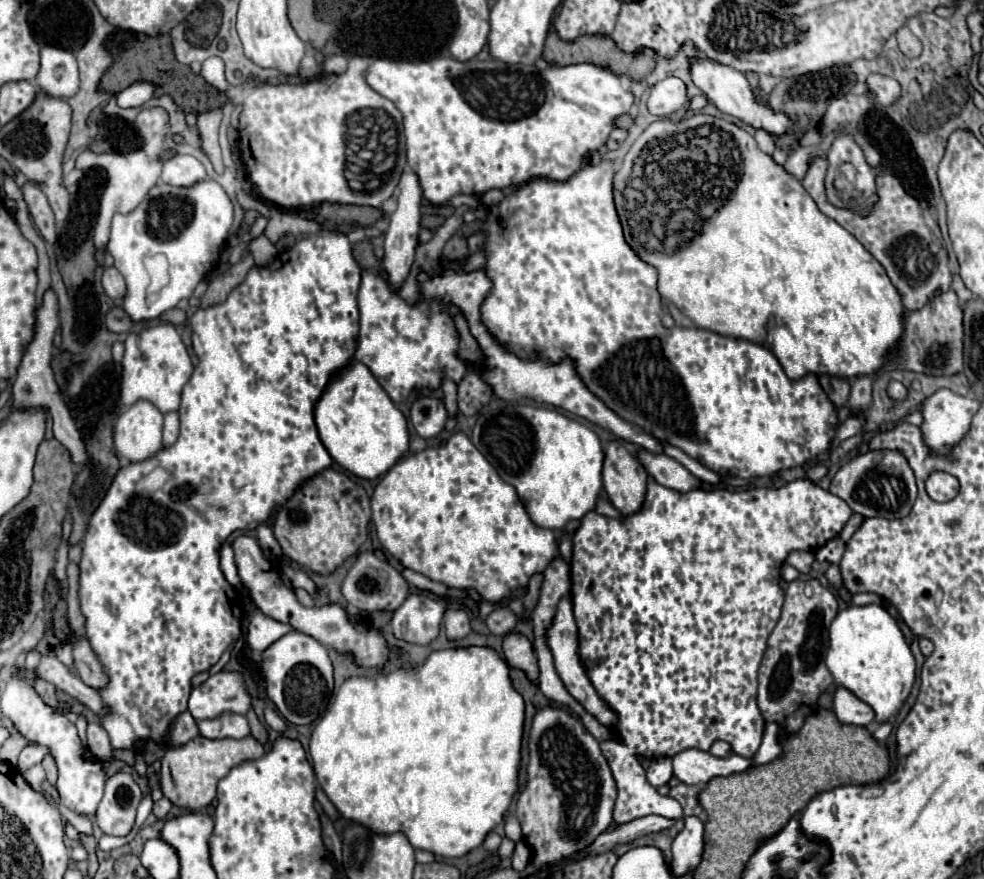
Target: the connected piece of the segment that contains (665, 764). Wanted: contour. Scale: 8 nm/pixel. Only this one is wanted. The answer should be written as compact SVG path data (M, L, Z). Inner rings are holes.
M659 757L655 761L657 763L651 763L651 767L647 769L647 779L649 779L651 785L667 785L673 777L671 759L669 757Z

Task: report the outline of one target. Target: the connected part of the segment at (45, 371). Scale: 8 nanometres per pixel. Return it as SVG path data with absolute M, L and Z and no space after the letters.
M49 289L45 293L45 299L43 299L43 307L37 309L37 331L35 331L35 337L33 337L33 343L29 343L29 347L25 349L25 355L21 359L21 367L17 371L17 379L13 383L13 405L17 409L27 409L27 407L45 407L49 417L53 419L53 433L55 433L55 439L59 443L63 443L69 451L71 451L71 457L73 457L73 463L85 463L87 461L87 453L85 453L85 445L81 441L81 435L69 415L69 409L65 407L63 403L63 397L59 393L59 387L55 383L55 377L53 377L53 371L51 371L51 351L53 351L53 335L59 327L59 319L57 319L57 295L53 293L53 289Z

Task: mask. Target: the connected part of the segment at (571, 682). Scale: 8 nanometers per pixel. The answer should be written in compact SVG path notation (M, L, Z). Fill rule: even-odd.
M559 603L555 617L551 621L551 625L545 629L545 641L547 647L551 649L553 655L553 663L555 663L555 671L561 677L565 689L569 691L569 695L581 703L585 707L585 711L589 711L599 723L603 723L605 727L611 727L617 721L617 715L613 711L609 711L609 707L605 707L605 703L599 699L595 687L591 685L583 665L581 665L581 657L579 657L579 635L577 635L577 625L575 625L575 617L573 617L573 605L571 603Z

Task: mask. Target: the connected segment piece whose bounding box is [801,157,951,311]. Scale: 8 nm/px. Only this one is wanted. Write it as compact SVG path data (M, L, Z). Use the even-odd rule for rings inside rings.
M819 157L809 167L805 179L801 181L803 189L813 197L817 207L827 217L831 217L843 229L847 229L885 267L893 285L901 293L903 305L909 311L917 311L925 303L929 303L935 295L949 291L951 271L949 271L947 251L943 247L941 231L939 231L937 223L933 221L925 201L917 201L915 197L911 197L895 177L881 175L881 177L877 177L879 203L873 207L869 217L861 217L849 209L837 209L827 203L825 187L823 187L825 171L827 171L827 161L825 161L825 157Z

